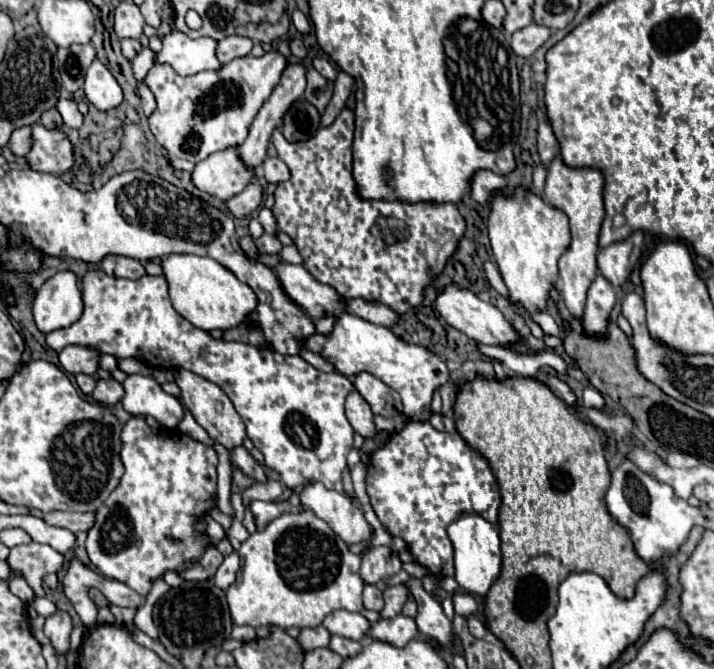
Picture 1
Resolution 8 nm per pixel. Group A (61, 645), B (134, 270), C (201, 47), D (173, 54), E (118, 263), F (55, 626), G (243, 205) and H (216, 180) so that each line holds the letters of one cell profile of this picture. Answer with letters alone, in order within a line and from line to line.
A F
B E
C D
G
H

